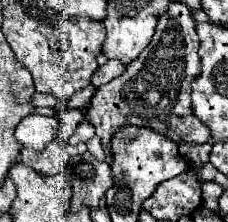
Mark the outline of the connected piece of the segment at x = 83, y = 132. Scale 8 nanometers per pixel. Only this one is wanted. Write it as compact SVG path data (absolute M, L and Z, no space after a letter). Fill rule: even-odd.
M83 120L83 122L77 126L75 134L71 136L69 144L73 144L73 146L75 146L75 144L79 144L81 140L83 140L83 142L87 142L87 140L89 140L89 138L93 138L93 136L95 136L95 128L93 128L87 120Z

